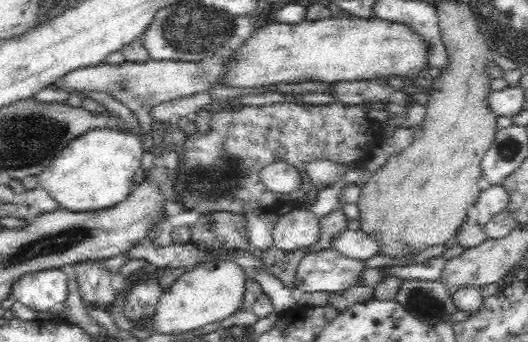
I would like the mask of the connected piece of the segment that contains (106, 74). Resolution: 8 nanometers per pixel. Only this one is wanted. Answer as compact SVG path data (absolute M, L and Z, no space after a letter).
M217 54L205 57L197 62L177 62L172 60L134 62L124 60L120 64L102 62L100 65L82 67L69 72L58 82L48 87L84 93L105 93L123 103L134 115L141 135L150 136L151 116L150 109L178 97L186 97L197 93L207 92L212 85L224 74L225 62L229 61L230 54Z

